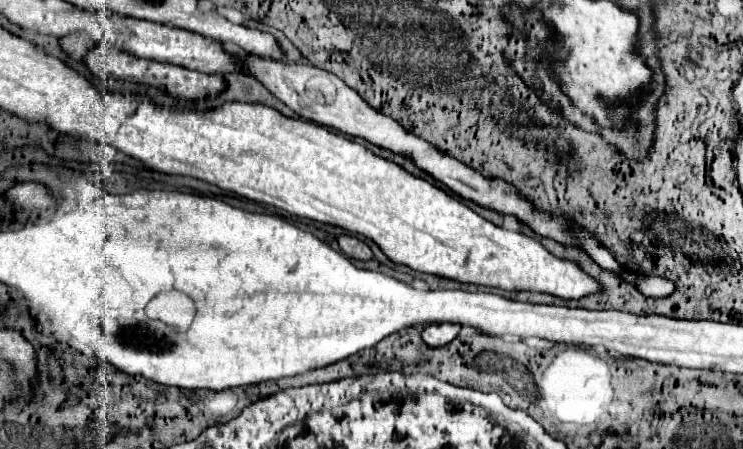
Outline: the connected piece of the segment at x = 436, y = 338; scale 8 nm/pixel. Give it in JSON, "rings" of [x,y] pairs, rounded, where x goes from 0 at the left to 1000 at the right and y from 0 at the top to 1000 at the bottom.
{"rings":[[[577,722],[567,744],[577,775],[591,775],[615,753],[618,726],[615,722]]]}

